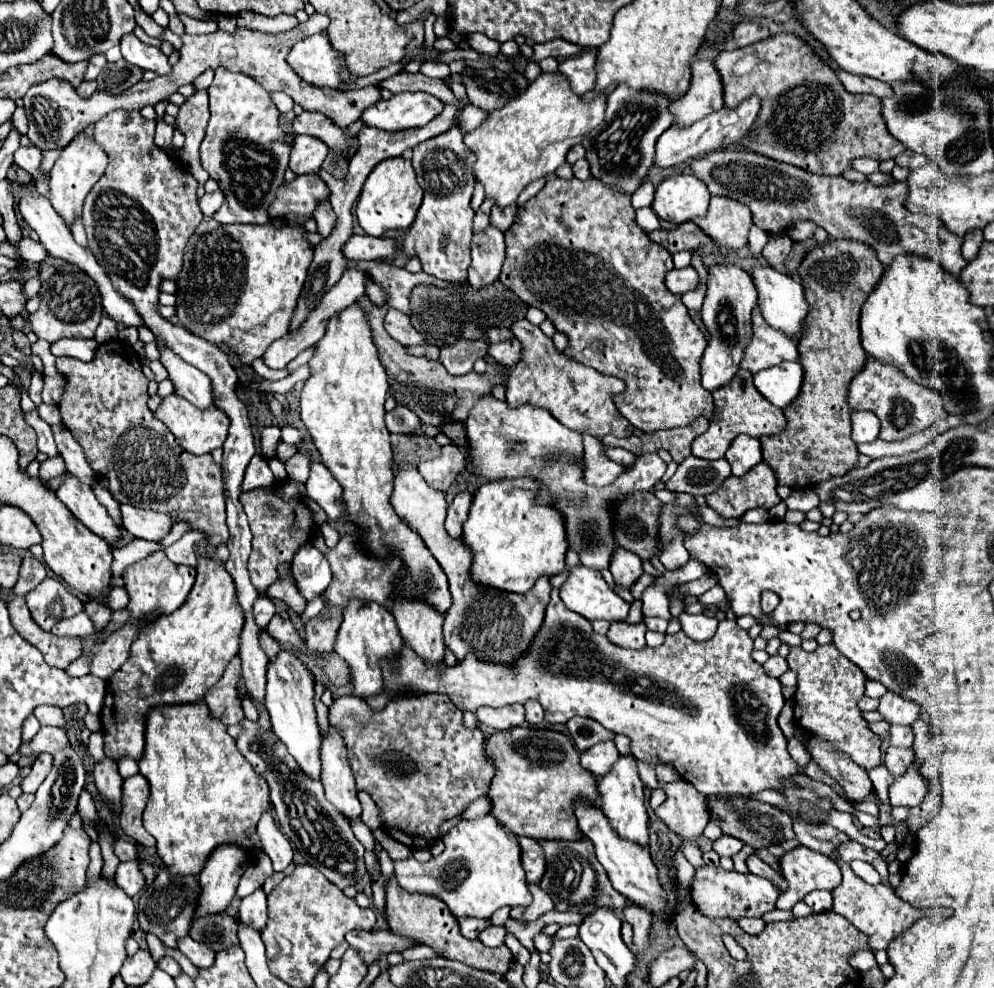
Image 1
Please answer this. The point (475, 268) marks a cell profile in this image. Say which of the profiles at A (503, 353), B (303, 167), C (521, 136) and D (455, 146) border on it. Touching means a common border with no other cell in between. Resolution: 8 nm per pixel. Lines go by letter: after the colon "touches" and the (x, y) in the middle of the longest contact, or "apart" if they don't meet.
A: apart
B: apart
C: apart
D: touches (470, 258)

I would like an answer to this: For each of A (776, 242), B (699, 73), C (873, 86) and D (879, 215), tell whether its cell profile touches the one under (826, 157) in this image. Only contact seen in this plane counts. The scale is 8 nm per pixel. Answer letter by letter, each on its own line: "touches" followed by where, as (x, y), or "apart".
A: apart
B: touches (721, 82)
C: touches (850, 91)
D: touches (787, 163)

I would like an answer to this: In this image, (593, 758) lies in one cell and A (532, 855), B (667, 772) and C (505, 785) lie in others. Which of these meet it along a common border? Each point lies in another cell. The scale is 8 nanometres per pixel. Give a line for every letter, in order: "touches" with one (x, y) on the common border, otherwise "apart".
A: apart
B: apart
C: touches (587, 769)

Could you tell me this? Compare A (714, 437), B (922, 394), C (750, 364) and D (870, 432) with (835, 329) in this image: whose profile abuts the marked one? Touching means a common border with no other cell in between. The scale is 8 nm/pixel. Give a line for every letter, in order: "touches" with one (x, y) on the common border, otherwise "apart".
A: touches (781, 430)
B: touches (850, 383)
C: touches (797, 351)
D: touches (851, 429)

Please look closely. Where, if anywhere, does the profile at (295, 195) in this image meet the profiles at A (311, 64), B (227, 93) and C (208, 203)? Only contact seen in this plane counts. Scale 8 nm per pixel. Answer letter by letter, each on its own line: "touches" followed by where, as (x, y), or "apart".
A: apart
B: touches (272, 201)
C: apart

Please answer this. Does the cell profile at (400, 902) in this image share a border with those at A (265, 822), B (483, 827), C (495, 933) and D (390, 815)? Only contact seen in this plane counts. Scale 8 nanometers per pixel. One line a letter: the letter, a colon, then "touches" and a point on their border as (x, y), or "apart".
A: apart
B: touches (427, 895)
C: touches (488, 945)
D: apart

